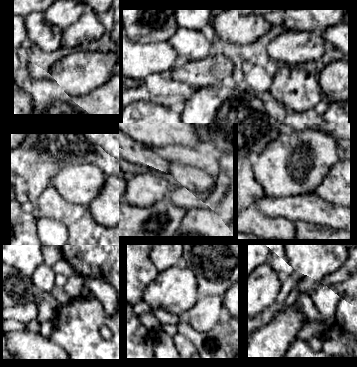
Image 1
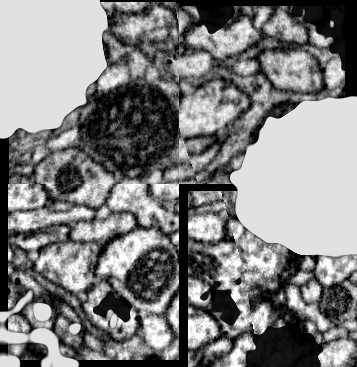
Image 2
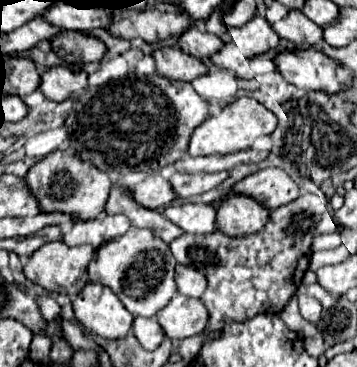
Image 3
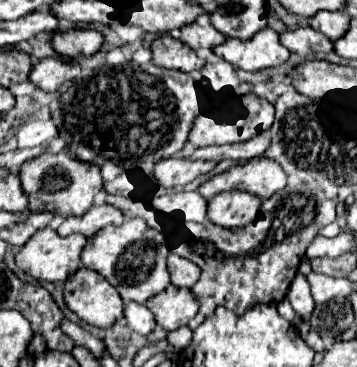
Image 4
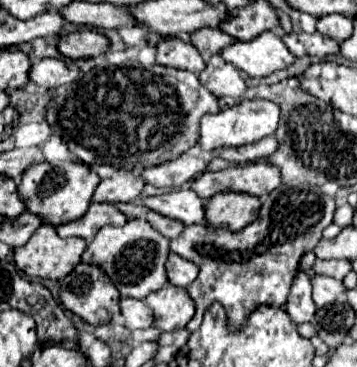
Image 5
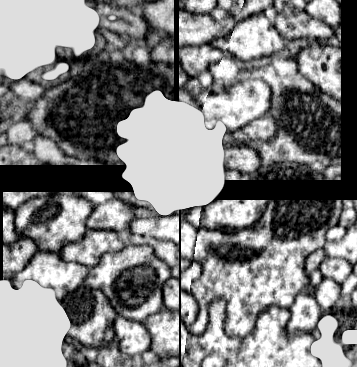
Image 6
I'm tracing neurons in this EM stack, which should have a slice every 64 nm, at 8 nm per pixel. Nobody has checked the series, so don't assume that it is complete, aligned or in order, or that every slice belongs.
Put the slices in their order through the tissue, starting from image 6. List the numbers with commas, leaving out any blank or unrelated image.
6, 5, 4, 3, 2, 1

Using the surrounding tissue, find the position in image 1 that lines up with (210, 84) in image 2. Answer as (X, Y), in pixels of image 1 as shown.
(144, 109)

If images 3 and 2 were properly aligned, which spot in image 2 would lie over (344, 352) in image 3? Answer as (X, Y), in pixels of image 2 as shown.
(344, 337)

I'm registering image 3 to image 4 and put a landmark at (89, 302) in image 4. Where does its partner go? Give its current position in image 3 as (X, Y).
(95, 312)

